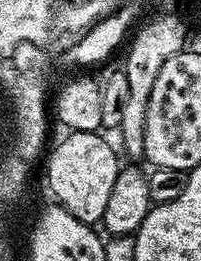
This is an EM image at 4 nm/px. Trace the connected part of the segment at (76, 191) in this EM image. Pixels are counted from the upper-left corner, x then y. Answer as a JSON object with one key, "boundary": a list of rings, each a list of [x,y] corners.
{"boundary":[[[68,132],[65,137],[52,153],[47,153],[48,188],[56,195],[53,196],[55,203],[74,214],[74,218],[78,218],[83,224],[99,225],[106,210],[106,201],[110,198],[110,189],[114,187],[114,178],[121,170],[121,161],[116,161],[115,150],[103,140],[100,132]]]}

